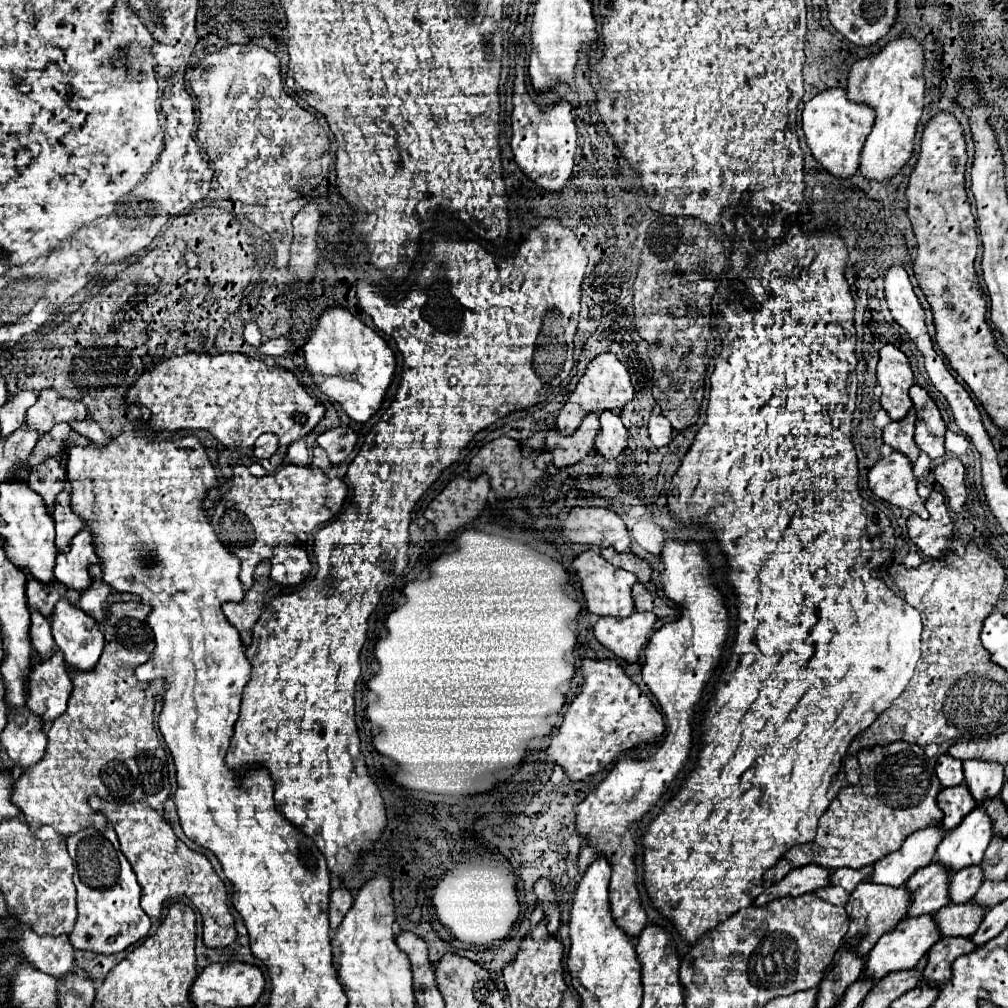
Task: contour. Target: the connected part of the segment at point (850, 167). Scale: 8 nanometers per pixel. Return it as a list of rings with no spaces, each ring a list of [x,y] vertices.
[[[826,89],[822,93],[818,93],[814,99],[810,99],[806,105],[804,105],[804,111],[802,111],[802,129],[804,129],[804,135],[806,135],[806,143],[814,155],[814,159],[832,175],[838,175],[838,177],[850,177],[858,171],[858,165],[860,165],[860,153],[862,153],[862,147],[864,147],[864,141],[870,133],[874,125],[874,109],[868,105],[868,103],[854,103],[848,99],[846,95],[846,89]]]

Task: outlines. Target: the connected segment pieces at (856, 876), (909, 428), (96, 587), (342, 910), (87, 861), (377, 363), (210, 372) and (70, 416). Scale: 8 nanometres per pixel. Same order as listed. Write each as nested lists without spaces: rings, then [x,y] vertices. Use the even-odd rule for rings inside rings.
[[[860,867],[860,869],[832,871],[830,881],[832,881],[832,885],[840,885],[840,887],[846,889],[846,893],[850,893],[860,881],[864,881],[864,875],[868,875],[868,871],[872,871],[872,869],[870,867]]]
[[[908,413],[904,419],[892,421],[884,427],[884,443],[888,443],[896,451],[902,451],[910,461],[916,461],[920,455],[920,449],[914,443],[914,425],[916,415]]]
[[[94,575],[92,587],[82,593],[80,597],[80,609],[90,615],[96,623],[102,623],[106,619],[106,601],[110,597],[110,585],[104,583],[100,575]]]
[[[340,885],[338,889],[332,891],[330,895],[330,909],[328,909],[328,917],[330,917],[330,927],[336,929],[340,925],[340,921],[344,919],[344,915],[348,913],[348,909],[352,907],[352,891],[346,889],[344,885]]]
[[[84,829],[76,835],[66,837],[66,843],[68,853],[76,865],[74,885],[78,889],[78,919],[74,931],[70,933],[70,943],[74,949],[114,955],[144,939],[152,927],[152,921],[140,907],[142,889],[136,881],[132,865],[120,851],[114,829]]]
[[[334,305],[322,311],[308,331],[302,353],[312,381],[324,395],[338,401],[350,419],[366,423],[378,411],[394,377],[394,353],[374,329],[354,317],[346,307]]]
[[[190,351],[184,355],[170,357],[138,377],[138,381],[126,393],[126,403],[148,407],[150,409],[148,425],[154,431],[204,429],[204,431],[212,433],[224,447],[242,453],[249,450],[248,455],[251,455],[255,441],[262,433],[274,433],[280,439],[278,451],[270,459],[260,459],[260,465],[268,473],[272,473],[282,463],[288,445],[292,441],[296,441],[300,435],[310,433],[324,415],[324,405],[314,401],[290,371],[284,371],[278,367],[268,367],[264,361],[256,361],[250,355],[240,357],[240,353],[208,355],[208,353],[192,353]]]
[[[42,391],[38,401],[26,413],[26,425],[40,435],[48,433],[56,423],[72,423],[86,419],[86,407],[78,401],[62,399],[54,391]]]

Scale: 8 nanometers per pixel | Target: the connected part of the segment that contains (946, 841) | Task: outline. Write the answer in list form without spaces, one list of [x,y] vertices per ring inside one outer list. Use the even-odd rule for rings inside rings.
[[[976,807],[956,829],[946,831],[942,843],[938,845],[938,863],[950,873],[970,865],[980,865],[990,839],[992,823],[988,815]]]

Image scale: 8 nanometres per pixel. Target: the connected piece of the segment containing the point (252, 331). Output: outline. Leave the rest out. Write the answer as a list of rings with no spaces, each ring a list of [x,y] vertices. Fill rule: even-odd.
[[[248,323],[248,325],[246,325],[246,329],[244,329],[244,339],[246,339],[250,345],[260,347],[260,343],[262,343],[262,339],[260,339],[260,337],[262,337],[262,335],[260,335],[258,325],[256,325],[256,323]]]

